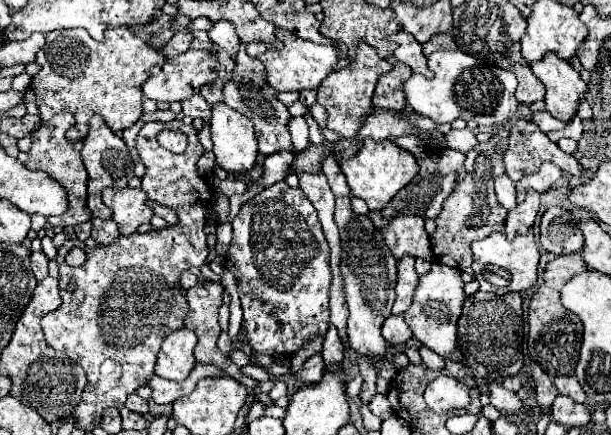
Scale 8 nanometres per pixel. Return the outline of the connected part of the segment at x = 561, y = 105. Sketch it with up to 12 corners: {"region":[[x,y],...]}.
{"region":[[548,52],[530,68],[546,86],[546,112],[570,122],[586,82]]}

